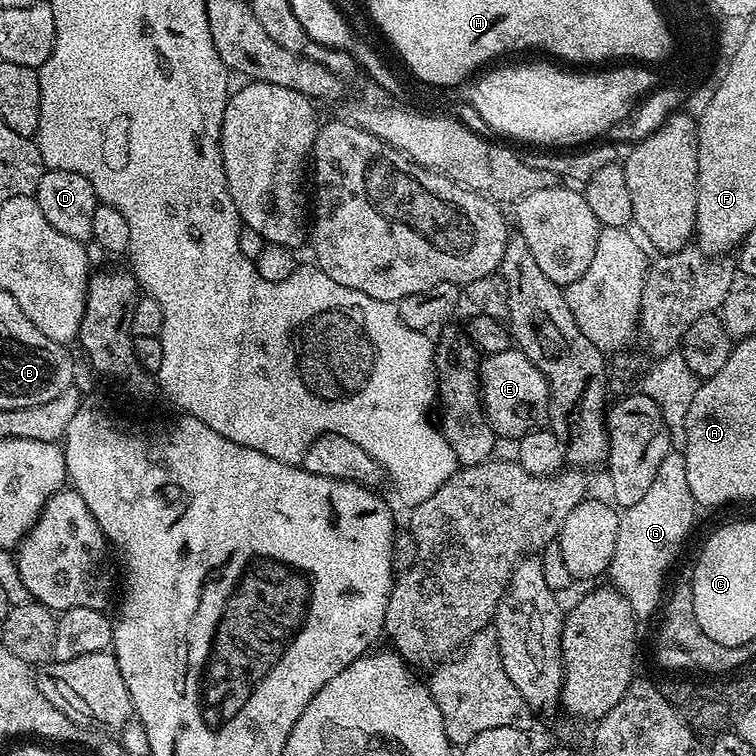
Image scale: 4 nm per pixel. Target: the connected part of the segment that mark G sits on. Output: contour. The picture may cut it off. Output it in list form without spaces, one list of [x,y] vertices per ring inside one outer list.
[[[668,452],[666,458],[662,458],[662,466],[658,466],[658,474],[654,474],[654,482],[650,482],[645,496],[635,506],[620,512],[618,546],[614,546],[614,558],[606,573],[607,579],[613,580],[609,581],[616,591],[627,598],[636,617],[657,615],[666,592],[664,575],[676,551],[683,546],[696,520],[696,512],[698,505],[690,494],[690,485],[686,479],[686,458],[683,452]]]

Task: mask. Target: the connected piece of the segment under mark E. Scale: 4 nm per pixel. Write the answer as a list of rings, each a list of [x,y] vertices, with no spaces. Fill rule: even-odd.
[[[507,348],[493,356],[485,355],[480,365],[480,395],[484,415],[492,424],[497,437],[519,438],[541,427],[543,416],[548,412],[548,379],[530,362],[523,350]]]

